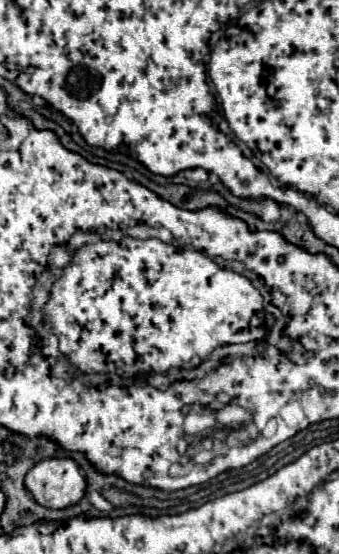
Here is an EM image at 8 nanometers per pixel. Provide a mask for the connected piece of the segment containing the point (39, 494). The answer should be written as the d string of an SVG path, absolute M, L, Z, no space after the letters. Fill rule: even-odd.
M46 458L38 462L24 480L34 500L46 508L68 508L86 494L86 478L72 458Z

